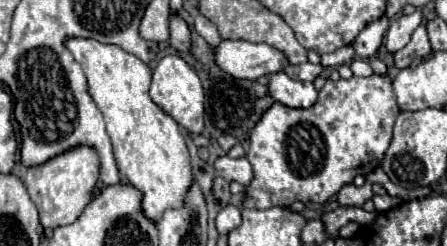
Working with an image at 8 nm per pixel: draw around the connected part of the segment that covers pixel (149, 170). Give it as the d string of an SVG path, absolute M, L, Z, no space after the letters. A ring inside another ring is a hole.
M70 37L66 39L66 47L86 73L88 93L104 115L106 133L110 135L120 173L126 175L130 185L142 191L144 215L158 221L166 209L184 203L184 191L192 185L194 177L178 123L160 105L156 105L148 93L152 69L122 47L100 43L96 39Z

